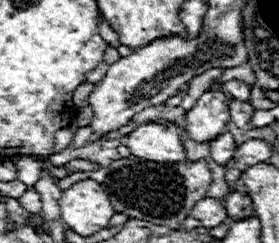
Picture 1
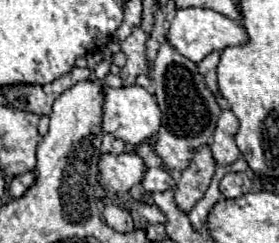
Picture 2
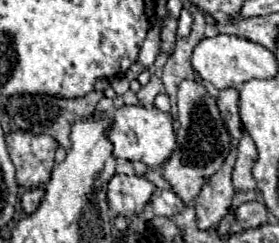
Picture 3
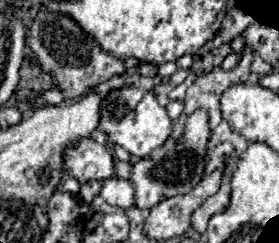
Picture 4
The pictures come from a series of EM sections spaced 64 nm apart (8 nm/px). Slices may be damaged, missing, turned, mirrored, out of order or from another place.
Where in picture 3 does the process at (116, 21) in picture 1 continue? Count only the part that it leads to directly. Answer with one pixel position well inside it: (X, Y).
(33, 155)

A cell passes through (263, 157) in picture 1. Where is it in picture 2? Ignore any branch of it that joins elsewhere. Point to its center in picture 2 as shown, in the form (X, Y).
(195, 182)

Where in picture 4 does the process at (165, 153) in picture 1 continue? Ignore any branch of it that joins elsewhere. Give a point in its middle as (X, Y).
(133, 120)

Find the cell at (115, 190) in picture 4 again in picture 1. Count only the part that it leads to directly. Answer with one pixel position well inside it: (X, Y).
(223, 149)

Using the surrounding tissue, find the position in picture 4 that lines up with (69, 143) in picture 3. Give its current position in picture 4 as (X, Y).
(74, 93)

